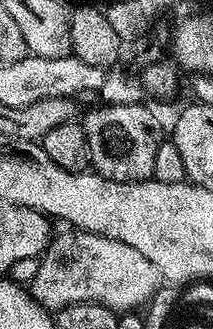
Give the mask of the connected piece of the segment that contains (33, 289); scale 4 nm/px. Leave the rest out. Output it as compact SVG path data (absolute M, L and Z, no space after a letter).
M68 232L62 237L54 236L50 240L45 252L36 262L36 265L38 264L37 274L34 275L33 282L27 285L28 292L32 293L35 300L44 309L60 311L69 305L92 301L94 305L105 305L114 311L133 311L144 306L163 285L161 272L157 270L155 263L151 263L151 259L139 255L139 251L135 251L135 247L131 247L127 243L119 243L115 239L105 237L102 233Z

